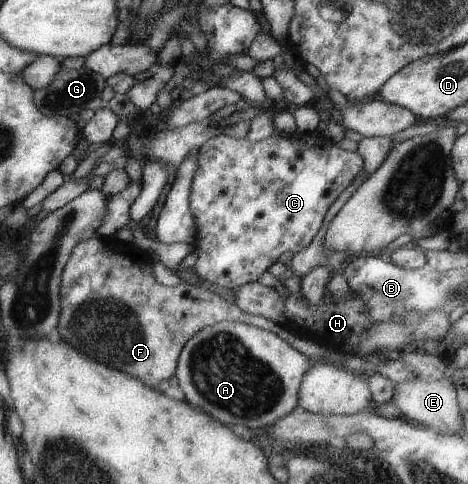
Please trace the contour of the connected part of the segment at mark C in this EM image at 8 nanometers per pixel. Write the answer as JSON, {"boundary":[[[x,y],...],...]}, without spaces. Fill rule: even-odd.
{"boundary":[[[222,132],[208,139],[206,144],[202,144],[198,151],[198,172],[194,174],[194,178],[192,179],[189,196],[190,206],[198,226],[198,234],[194,242],[194,255],[198,257],[195,264],[196,274],[208,280],[208,282],[220,284],[224,288],[234,289],[246,283],[256,282],[270,266],[278,262],[278,258],[280,258],[283,252],[290,250],[290,252],[296,254],[303,248],[308,248],[310,242],[314,240],[314,237],[318,234],[320,228],[322,228],[328,209],[334,204],[336,198],[352,184],[354,178],[356,178],[363,168],[363,158],[358,152],[346,151],[336,145],[334,141],[325,135],[316,138],[316,135],[308,133],[289,136],[288,138],[278,136],[278,134],[274,133],[260,142],[250,142],[245,138],[241,139],[223,135]]]}

